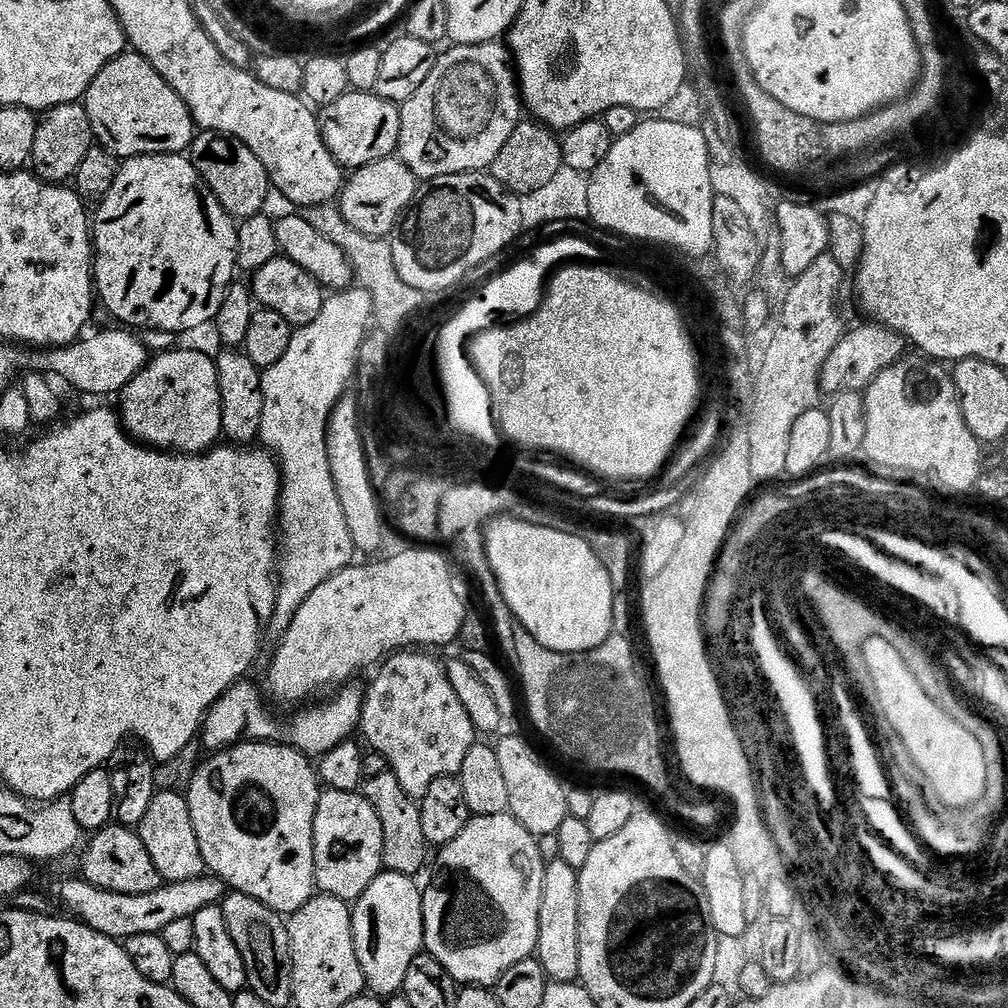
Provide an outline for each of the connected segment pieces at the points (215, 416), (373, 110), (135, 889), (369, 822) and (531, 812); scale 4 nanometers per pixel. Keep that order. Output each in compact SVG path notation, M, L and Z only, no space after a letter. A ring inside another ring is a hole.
M177 347L175 350L153 355L148 364L119 393L120 408L118 415L125 432L133 440L153 449L174 452L186 456L203 454L215 447L221 439L222 406L218 390L218 370L216 361L204 352L195 352L192 348Z
M348 91L338 102L319 109L320 133L326 150L345 170L355 170L370 162L387 160L400 147L400 109L375 92Z
M109 826L101 828L91 837L88 849L84 852L83 879L98 886L102 890L110 890L118 894L150 894L150 890L158 890L162 883L158 870L154 866L154 858L150 858L150 850L142 842L139 831L128 826Z
M324 788L318 798L318 810L314 818L314 866L316 867L316 886L325 896L333 896L339 900L355 902L363 896L365 890L374 882L376 876L381 875L384 868L384 851L382 850L382 822L378 822L378 814L374 806L360 792L347 792L346 790L334 790L333 788Z
M517 734L514 736L500 736L497 741L495 741L494 747L496 753L498 754L498 762L502 765L502 779L506 781L506 791L510 794L510 806L508 807L508 812L515 820L518 821L519 824L525 828L530 835L535 836L537 838L541 836L554 836L557 834L559 827L562 826L562 822L565 822L568 818L568 794L565 788L565 785L560 785L560 780L558 777L555 776L554 773L548 769L548 764L546 761L543 760L542 757L539 756L538 753L535 752L534 749L531 748L530 745L527 744L526 741L523 740L523 735Z

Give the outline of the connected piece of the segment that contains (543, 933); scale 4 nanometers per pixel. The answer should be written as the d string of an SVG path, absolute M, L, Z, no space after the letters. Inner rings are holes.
M562 859L544 866L542 882L542 914L538 916L538 946L535 959L542 962L549 981L553 984L574 984L580 978L580 874Z

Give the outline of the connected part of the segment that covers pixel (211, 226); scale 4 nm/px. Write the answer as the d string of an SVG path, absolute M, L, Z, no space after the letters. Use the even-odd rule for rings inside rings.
M177 154L174 156L134 156L125 159L120 165L118 178L114 178L114 186L110 186L110 194L101 200L94 212L91 221L92 238L94 241L94 288L98 293L98 300L108 307L108 312L121 325L132 330L151 330L154 332L192 332L203 324L211 325L216 319L219 308L227 296L227 292L234 283L237 275L236 247L238 246L237 221L226 214L226 210L214 198L214 194L206 186L206 182L198 174L198 170L192 165L187 155Z

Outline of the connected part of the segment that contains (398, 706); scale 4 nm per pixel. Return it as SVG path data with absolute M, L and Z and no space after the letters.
M401 650L385 659L379 665L376 677L372 680L372 685L367 685L364 693L364 705L362 706L362 714L360 715L359 731L364 732L364 736L368 739L368 744L375 755L380 756L391 768L392 773L398 778L398 782L402 782L402 790L406 790L406 794L411 800L420 801L426 794L426 790L430 790L430 782L434 782L434 778L442 778L443 776L459 777L462 770L462 762L466 759L466 754L470 754L470 750L478 743L478 733L474 722L470 722L470 714L466 714L466 706L462 706L462 702L458 702L458 694L454 694L454 686L450 686L448 681L448 673L443 663L439 664L432 656L423 656L420 650Z

